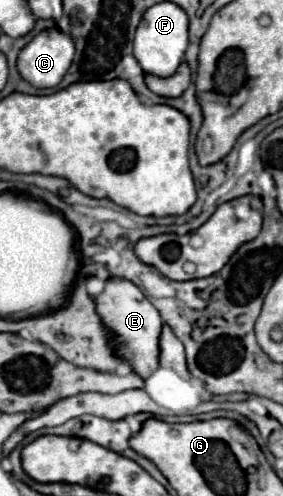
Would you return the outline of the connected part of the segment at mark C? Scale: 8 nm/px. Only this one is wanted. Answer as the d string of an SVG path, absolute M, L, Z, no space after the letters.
M58 28L40 32L18 54L18 72L34 88L54 88L72 64L74 42Z

